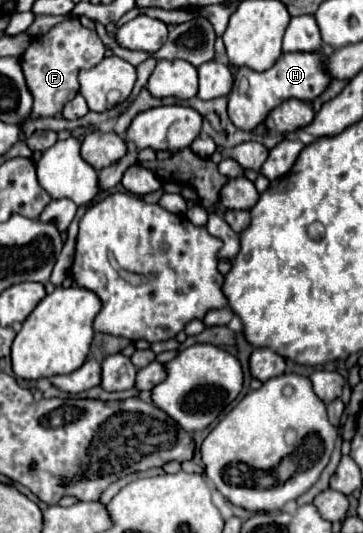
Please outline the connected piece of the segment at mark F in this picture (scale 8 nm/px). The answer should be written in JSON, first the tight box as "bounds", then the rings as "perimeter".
{"bounds":[21,21,105,117],"perimeter":[[[61,21],[49,33],[33,39],[31,47],[21,57],[21,67],[27,79],[27,87],[33,93],[33,113],[35,117],[53,117],[63,111],[63,105],[69,103],[79,93],[79,71],[95,67],[105,57],[105,45],[99,35],[91,29],[85,29],[79,21]]]}

